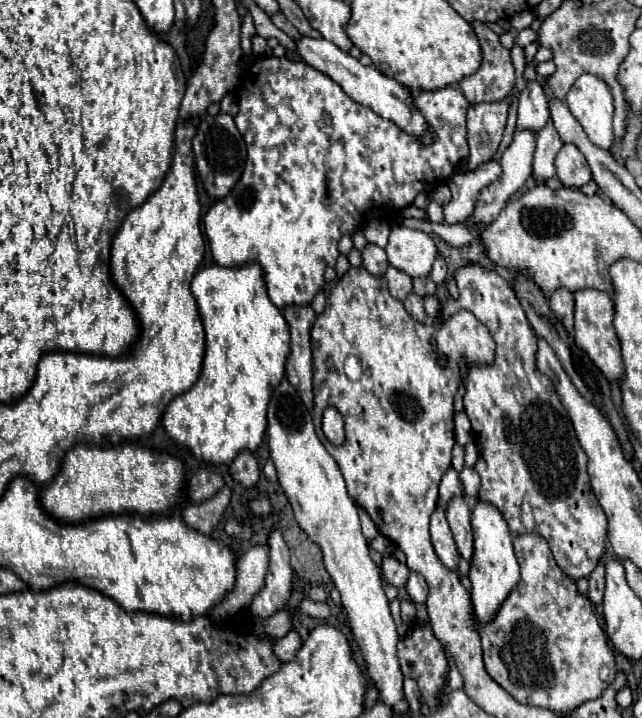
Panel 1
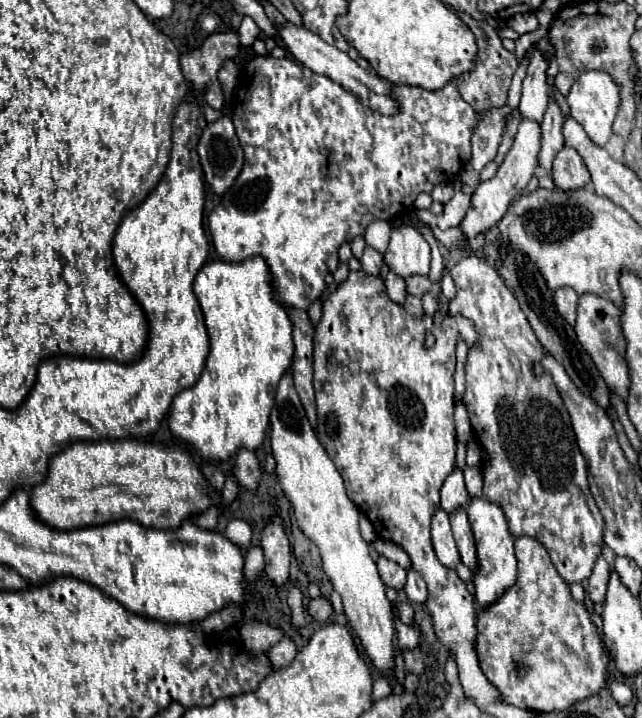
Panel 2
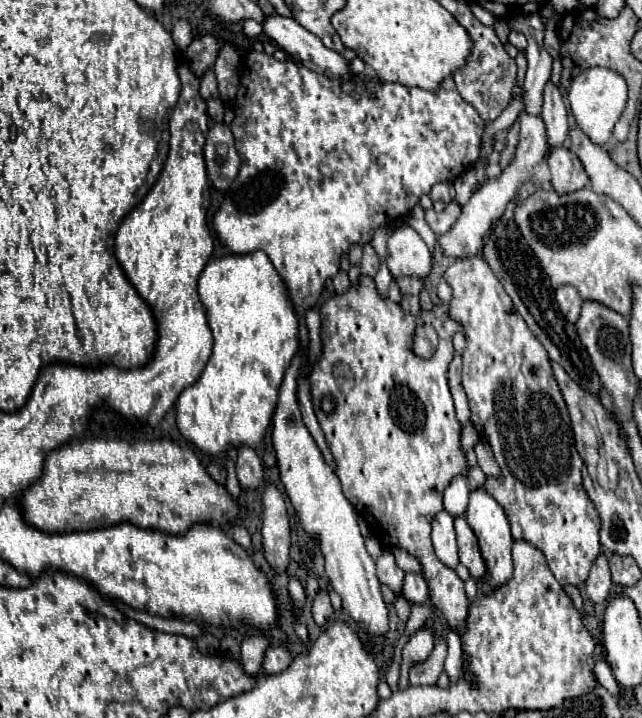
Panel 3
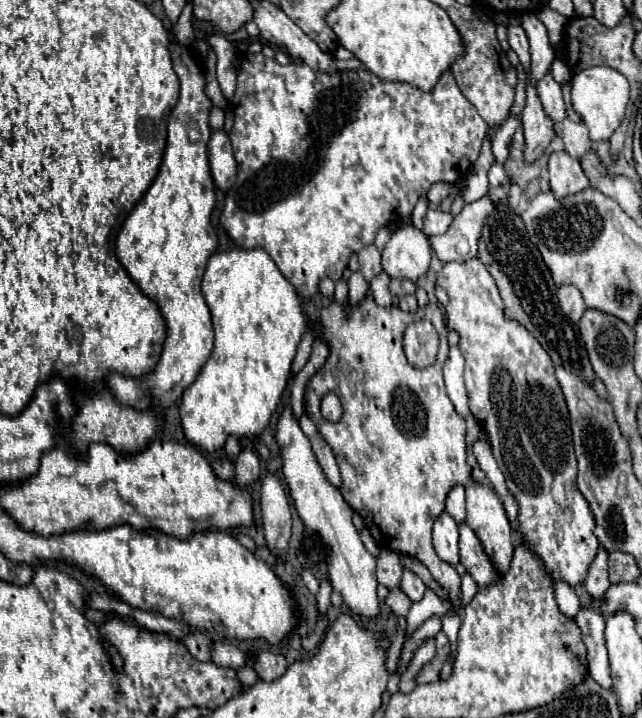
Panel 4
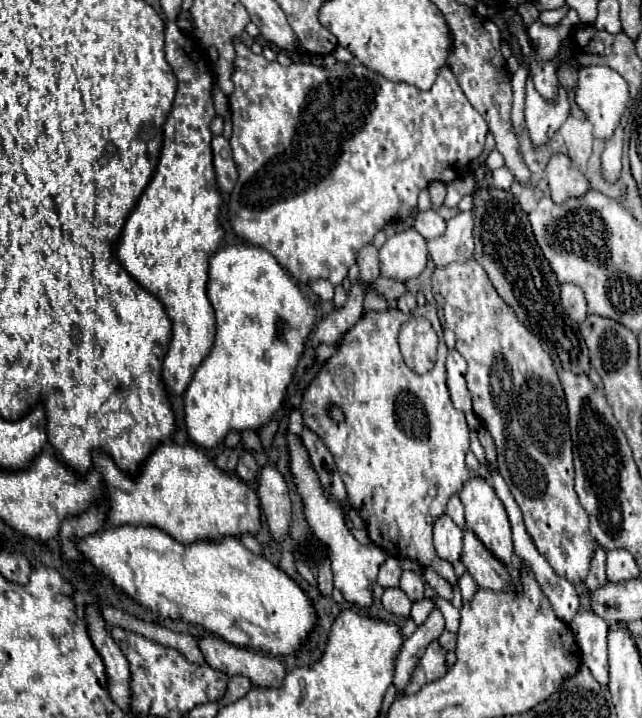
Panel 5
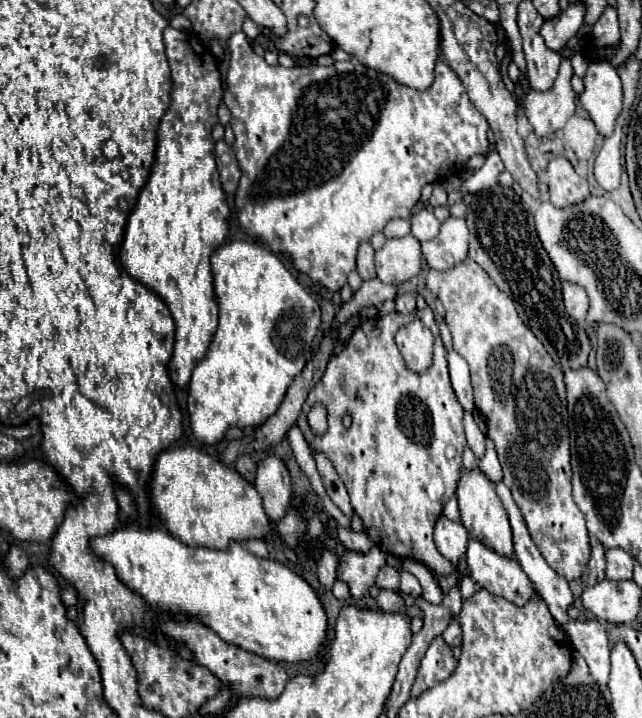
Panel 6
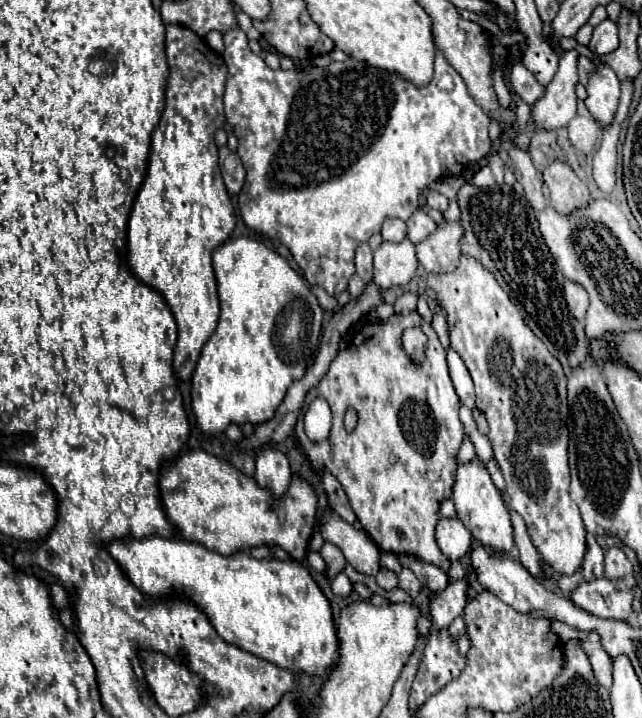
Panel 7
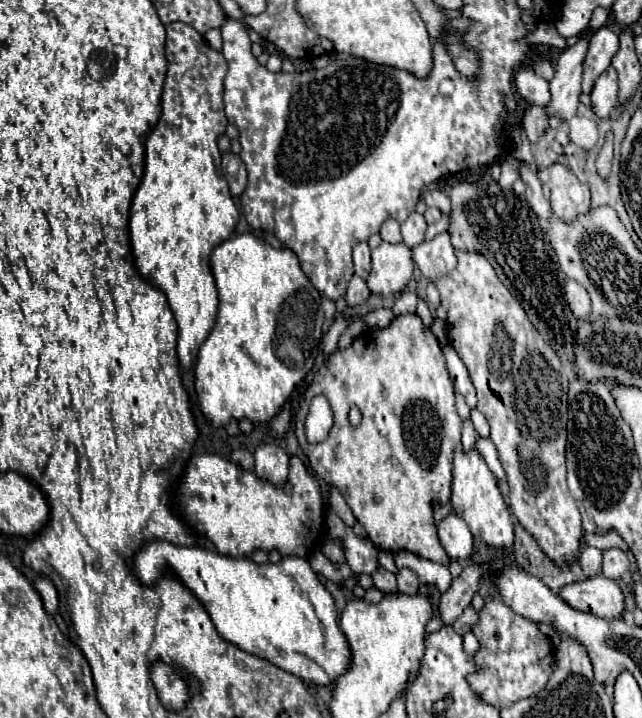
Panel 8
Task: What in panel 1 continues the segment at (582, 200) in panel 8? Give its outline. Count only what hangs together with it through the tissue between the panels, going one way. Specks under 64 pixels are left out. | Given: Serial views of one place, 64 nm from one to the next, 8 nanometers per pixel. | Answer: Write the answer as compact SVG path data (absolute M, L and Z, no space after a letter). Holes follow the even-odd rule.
M564 144L556 154L556 174L568 188L580 188L592 180L590 166L584 154L574 144Z

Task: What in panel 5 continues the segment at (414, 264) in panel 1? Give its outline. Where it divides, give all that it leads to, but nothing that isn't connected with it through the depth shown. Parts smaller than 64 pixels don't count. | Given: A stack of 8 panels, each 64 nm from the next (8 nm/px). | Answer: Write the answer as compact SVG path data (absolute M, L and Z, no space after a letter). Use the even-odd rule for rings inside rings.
M414 228L390 236L380 248L380 274L394 280L416 278L426 268L426 262L426 240Z

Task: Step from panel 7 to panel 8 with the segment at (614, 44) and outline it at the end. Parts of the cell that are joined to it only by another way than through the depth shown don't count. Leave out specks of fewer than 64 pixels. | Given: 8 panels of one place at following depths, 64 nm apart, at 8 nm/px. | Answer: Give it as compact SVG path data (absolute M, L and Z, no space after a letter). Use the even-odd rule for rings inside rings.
M602 26L592 34L588 54L582 64L582 68L584 68L582 92L584 94L590 94L596 76L606 72L612 56L616 54L616 48L618 48L618 34L610 26Z

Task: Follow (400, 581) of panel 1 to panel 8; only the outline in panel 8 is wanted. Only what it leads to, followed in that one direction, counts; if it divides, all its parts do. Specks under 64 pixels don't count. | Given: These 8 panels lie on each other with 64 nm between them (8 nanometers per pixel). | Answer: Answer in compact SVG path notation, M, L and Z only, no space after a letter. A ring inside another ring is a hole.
M378 568L374 574L372 574L372 580L374 580L374 586L382 592L396 592L396 576L384 568Z

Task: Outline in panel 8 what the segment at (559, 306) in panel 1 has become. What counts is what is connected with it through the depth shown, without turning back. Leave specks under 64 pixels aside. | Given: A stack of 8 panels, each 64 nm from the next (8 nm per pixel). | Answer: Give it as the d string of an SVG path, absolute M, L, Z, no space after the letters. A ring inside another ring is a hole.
M576 280L566 282L566 302L578 320L586 320L590 314L590 296Z

